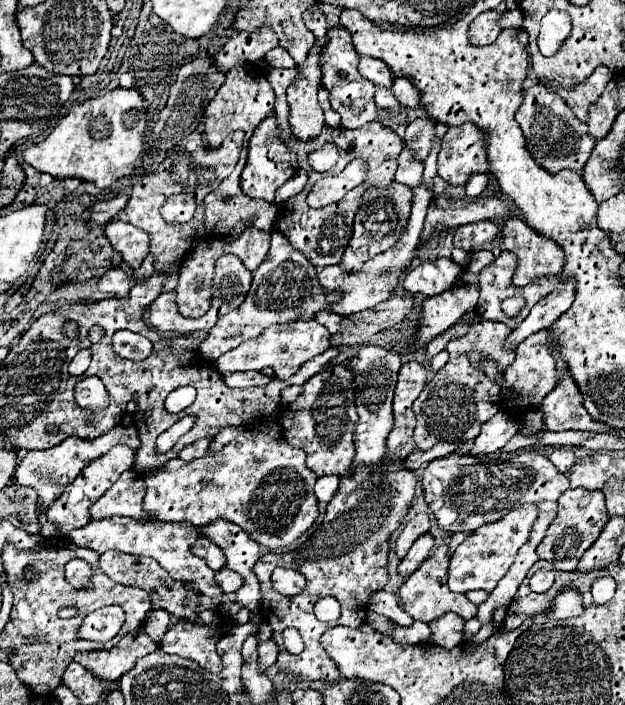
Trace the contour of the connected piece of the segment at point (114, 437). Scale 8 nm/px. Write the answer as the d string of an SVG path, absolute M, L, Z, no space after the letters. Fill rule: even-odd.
M117 425L113 427L107 435L103 437L97 437L93 441L81 441L79 437L67 437L63 443L59 443L57 447L53 449L43 449L43 451L29 451L25 455L25 459L19 463L17 471L15 471L15 483L17 485L25 485L25 487L31 487L35 489L37 497L39 497L39 523L41 523L41 529L39 529L39 535L41 537L53 537L57 535L57 525L53 525L49 519L47 519L47 509L55 503L55 499L63 493L63 489L75 481L77 473L81 473L93 459L105 455L113 445L127 445L131 447L133 451L137 451L141 447L139 443L139 437L137 437L137 429L131 425L131 427L123 427L123 425Z

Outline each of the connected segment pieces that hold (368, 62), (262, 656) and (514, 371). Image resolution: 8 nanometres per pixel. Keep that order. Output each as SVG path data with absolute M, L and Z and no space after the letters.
M361 57L359 73L365 79L373 81L375 85L381 85L381 87L391 87L393 85L391 71L389 71L389 67L383 61L377 61L377 59L371 59L371 57Z
M273 639L259 643L259 665L263 671L277 661L277 655L279 655L279 649L277 649L277 643Z
M533 333L533 337L525 339L517 351L515 351L515 361L505 369L505 383L513 385L513 389L517 389L517 393L521 393L521 401L519 407L537 407L543 397L555 387L555 377L557 377L557 363L553 357L551 347L547 345L549 333Z

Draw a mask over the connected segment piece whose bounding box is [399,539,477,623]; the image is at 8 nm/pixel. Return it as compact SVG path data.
M445 539L441 545L435 547L435 551L431 553L429 559L423 561L423 565L413 573L413 577L409 577L401 589L399 589L399 597L403 603L403 609L415 619L415 621L425 621L431 623L433 619L453 611L457 615L461 615L465 621L473 619L477 615L477 605L469 603L469 599L465 595L459 593L451 593L449 587L445 585L447 581L447 567L449 567L449 539Z

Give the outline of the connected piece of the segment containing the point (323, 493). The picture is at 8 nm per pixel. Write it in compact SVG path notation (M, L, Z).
M329 475L329 477L319 477L317 483L315 483L315 495L319 501L323 503L329 503L335 493L339 489L339 477L337 475Z

